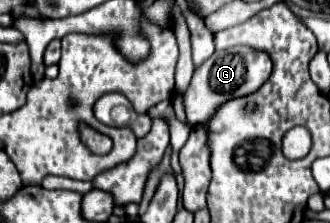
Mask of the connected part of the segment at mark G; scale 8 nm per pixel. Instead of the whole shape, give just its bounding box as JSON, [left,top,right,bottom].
[182,45,272,127]

